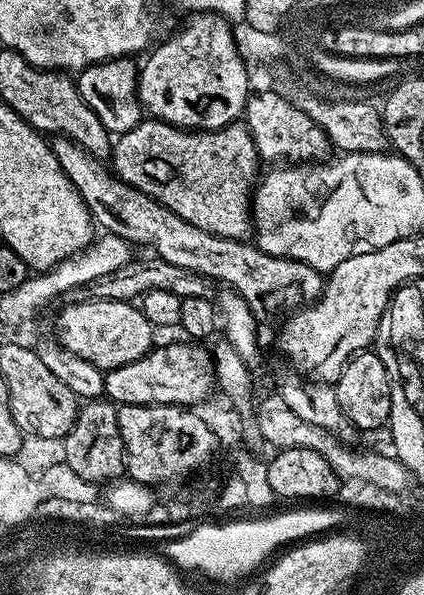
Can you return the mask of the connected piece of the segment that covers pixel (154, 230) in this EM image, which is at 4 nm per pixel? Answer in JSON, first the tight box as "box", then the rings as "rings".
{"box":[51,135,323,317],"rings":[[[54,135],[51,139],[53,151],[61,160],[61,169],[68,175],[70,181],[75,185],[75,189],[83,197],[87,209],[92,213],[96,226],[104,229],[108,234],[117,235],[120,239],[128,239],[130,244],[146,243],[149,247],[154,247],[156,258],[163,261],[171,261],[171,265],[179,265],[183,269],[191,269],[195,273],[207,276],[216,284],[224,285],[233,291],[237,291],[239,297],[247,303],[257,317],[263,315],[281,315],[300,311],[302,307],[310,306],[321,298],[321,288],[323,286],[322,272],[311,269],[303,261],[294,259],[284,259],[263,253],[252,242],[244,239],[228,239],[207,233],[171,213],[171,209],[164,207],[162,203],[156,203],[151,197],[147,197],[139,189],[127,185],[107,166],[106,160],[96,159],[83,145],[79,145],[70,135]]]}

